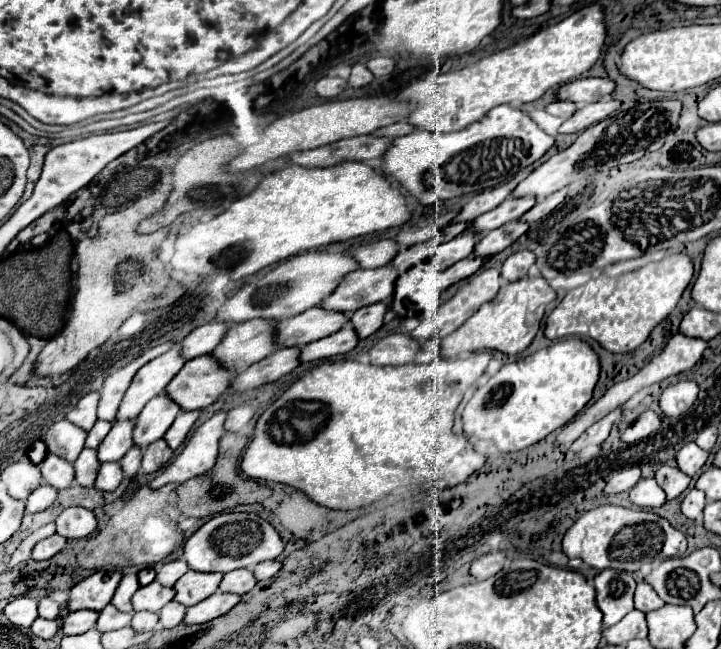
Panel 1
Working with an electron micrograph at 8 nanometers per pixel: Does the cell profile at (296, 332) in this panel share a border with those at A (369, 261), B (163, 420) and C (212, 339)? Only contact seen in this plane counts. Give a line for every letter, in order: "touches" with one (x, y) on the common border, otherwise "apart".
A: apart
B: apart
C: apart

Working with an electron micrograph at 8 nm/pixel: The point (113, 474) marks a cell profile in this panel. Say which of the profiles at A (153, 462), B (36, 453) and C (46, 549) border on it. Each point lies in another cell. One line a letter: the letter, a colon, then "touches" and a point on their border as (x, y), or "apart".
A: apart
B: apart
C: apart

